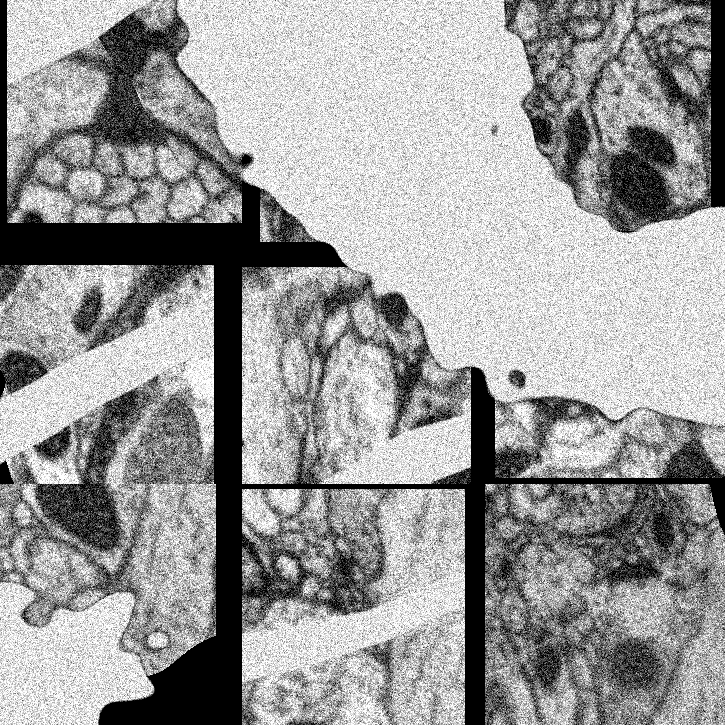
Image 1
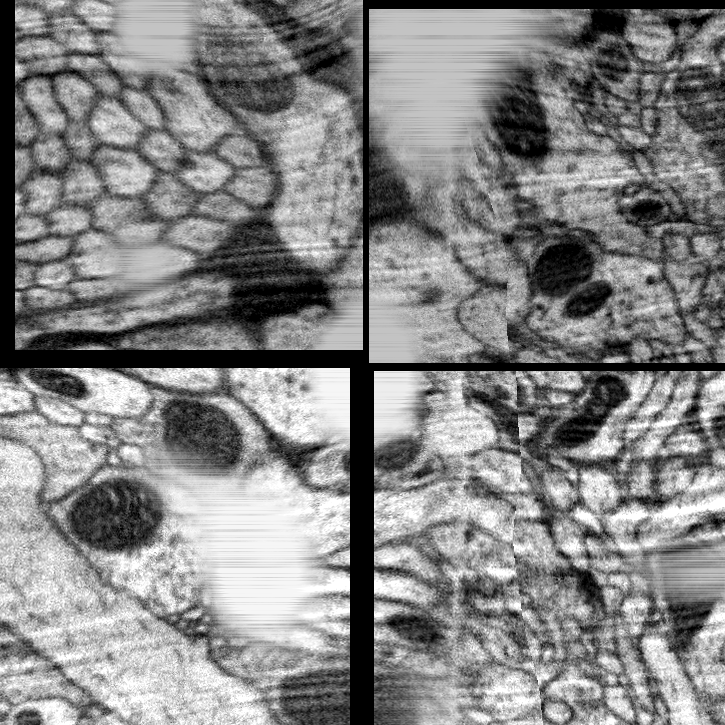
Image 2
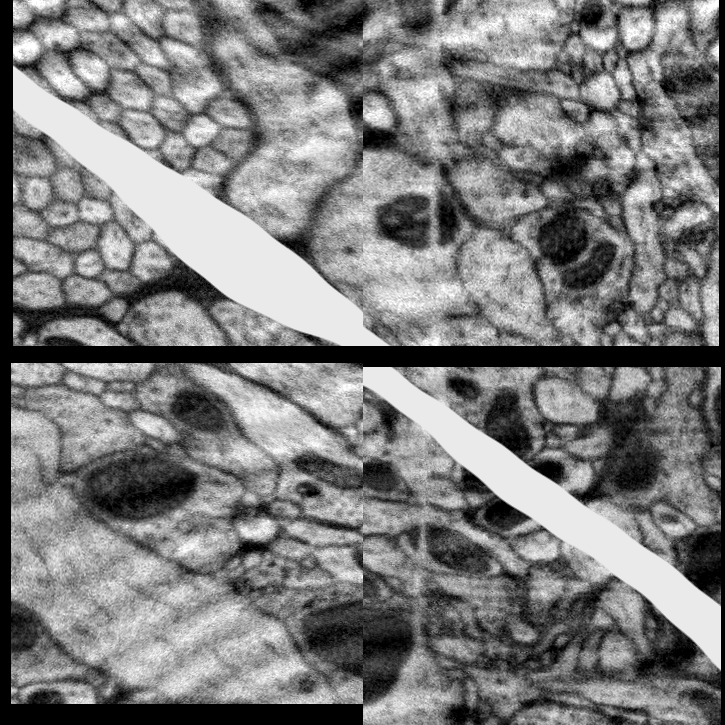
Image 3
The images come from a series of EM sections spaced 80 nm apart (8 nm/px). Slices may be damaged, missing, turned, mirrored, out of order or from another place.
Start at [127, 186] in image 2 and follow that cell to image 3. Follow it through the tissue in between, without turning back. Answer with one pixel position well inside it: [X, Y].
[142, 129]

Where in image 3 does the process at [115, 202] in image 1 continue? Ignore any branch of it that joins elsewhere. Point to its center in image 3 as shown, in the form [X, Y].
[176, 152]

